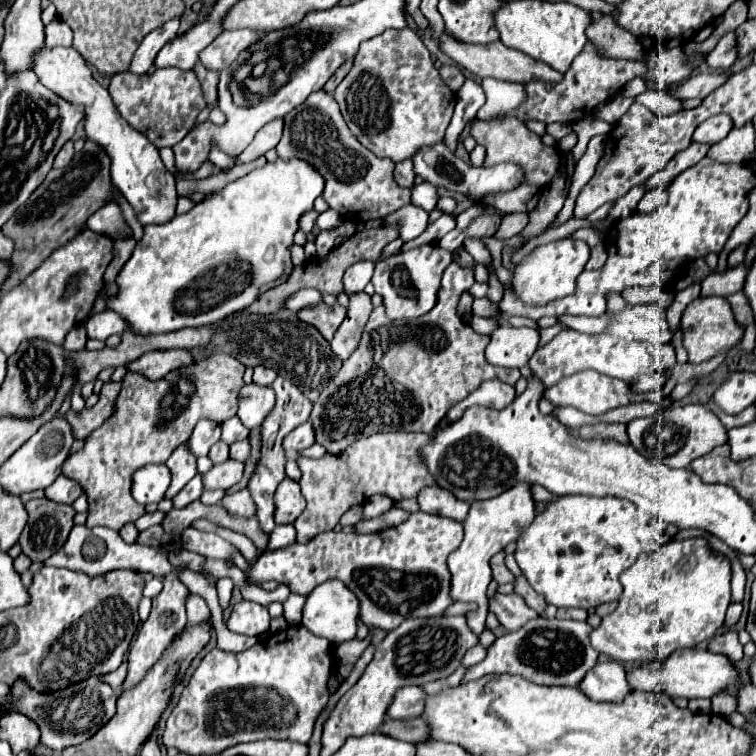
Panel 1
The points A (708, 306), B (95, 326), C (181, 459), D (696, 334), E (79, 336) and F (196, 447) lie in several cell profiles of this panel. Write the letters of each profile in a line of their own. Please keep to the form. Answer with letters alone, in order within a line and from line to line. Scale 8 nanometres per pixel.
A D
B
C
E
F

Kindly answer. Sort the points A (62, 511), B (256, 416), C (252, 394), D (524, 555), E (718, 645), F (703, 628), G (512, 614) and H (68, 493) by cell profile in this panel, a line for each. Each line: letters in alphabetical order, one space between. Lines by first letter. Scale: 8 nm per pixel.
A
B C
D
E
F
G
H

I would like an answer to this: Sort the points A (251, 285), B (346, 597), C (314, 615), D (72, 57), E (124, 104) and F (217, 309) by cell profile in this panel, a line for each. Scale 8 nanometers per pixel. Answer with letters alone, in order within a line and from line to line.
A F
B C
D
E

